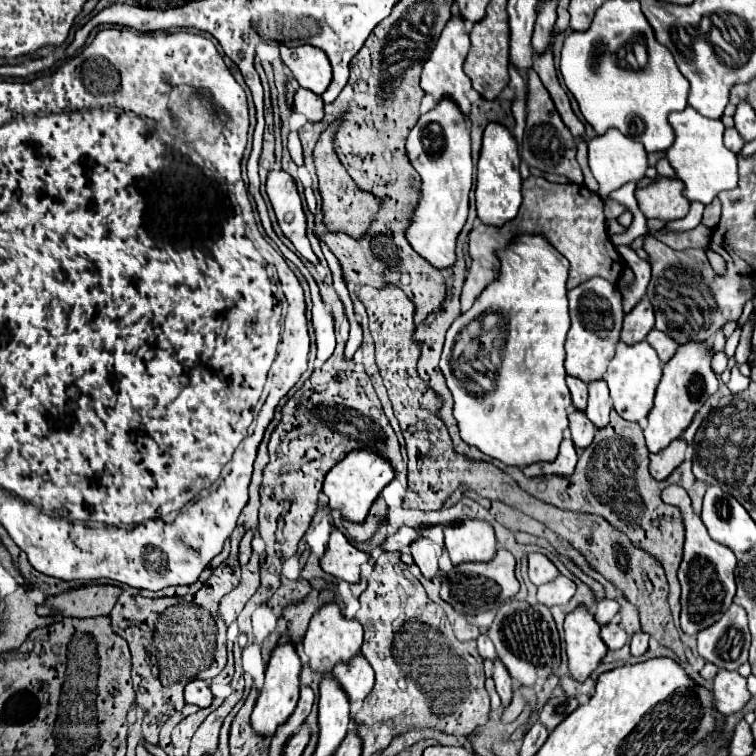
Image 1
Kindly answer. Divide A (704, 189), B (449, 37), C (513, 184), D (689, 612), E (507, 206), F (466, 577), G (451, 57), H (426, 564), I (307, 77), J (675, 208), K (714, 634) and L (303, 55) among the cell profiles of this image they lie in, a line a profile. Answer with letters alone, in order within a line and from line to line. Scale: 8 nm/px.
A
B G
C E
D
F
H
I L
J
K

